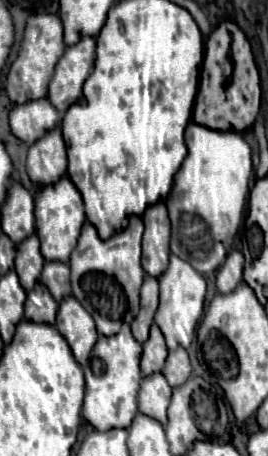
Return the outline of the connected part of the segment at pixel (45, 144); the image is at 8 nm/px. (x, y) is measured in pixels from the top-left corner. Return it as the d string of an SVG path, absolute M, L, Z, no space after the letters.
M53 128L27 150L27 174L35 186L57 182L67 172L67 152L61 128Z

